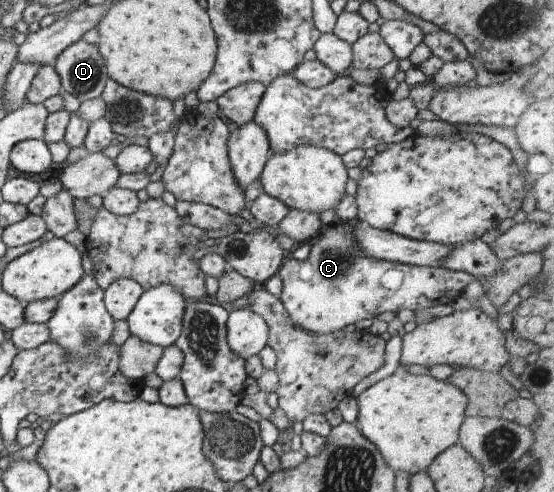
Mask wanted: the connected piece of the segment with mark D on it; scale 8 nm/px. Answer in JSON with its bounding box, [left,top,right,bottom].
[53,39,110,102]

